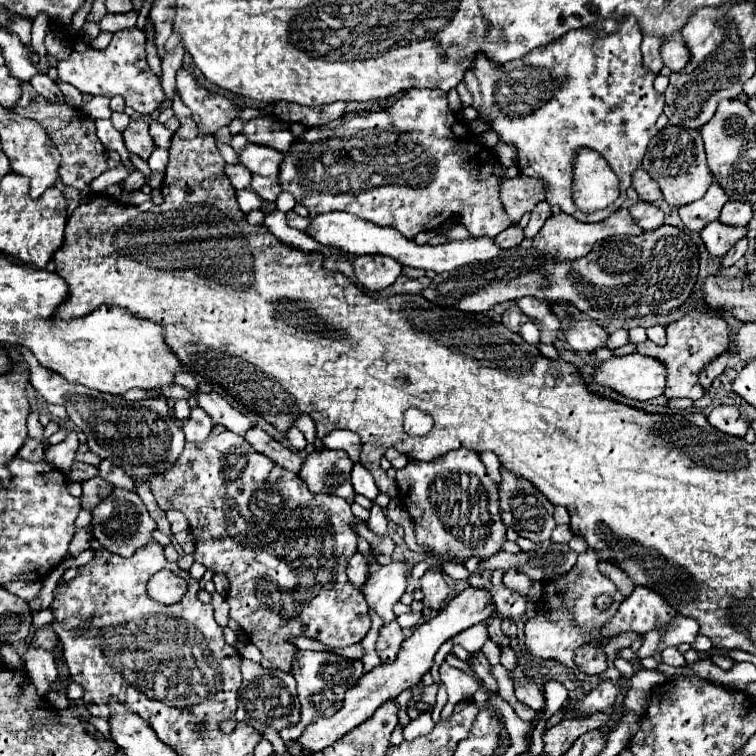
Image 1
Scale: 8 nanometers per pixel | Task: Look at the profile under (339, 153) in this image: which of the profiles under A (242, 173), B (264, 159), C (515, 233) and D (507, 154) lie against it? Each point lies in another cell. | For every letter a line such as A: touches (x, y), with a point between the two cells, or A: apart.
A: apart
B: touches (278, 171)
C: touches (503, 230)
D: touches (497, 158)

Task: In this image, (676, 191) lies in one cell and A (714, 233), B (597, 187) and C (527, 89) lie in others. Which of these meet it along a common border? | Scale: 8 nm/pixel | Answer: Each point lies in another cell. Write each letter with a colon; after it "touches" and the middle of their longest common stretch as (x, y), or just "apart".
A: apart
B: apart
C: touches (646, 148)

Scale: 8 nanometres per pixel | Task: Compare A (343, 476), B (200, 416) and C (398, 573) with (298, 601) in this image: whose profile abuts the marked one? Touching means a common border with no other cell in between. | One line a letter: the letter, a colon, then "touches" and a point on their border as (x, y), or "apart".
A: touches (321, 493)
B: touches (203, 441)
C: touches (364, 599)

